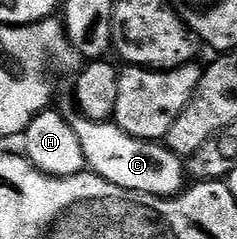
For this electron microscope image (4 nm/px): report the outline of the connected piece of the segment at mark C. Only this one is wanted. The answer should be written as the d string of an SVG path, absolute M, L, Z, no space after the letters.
M73 99L58 102L57 111L66 120L72 121L76 138L80 138L80 150L84 150L87 169L97 174L98 179L112 182L114 188L136 190L144 196L176 196L183 191L188 180L183 157L171 152L165 143L132 138L132 134L120 130L116 123L76 115Z

